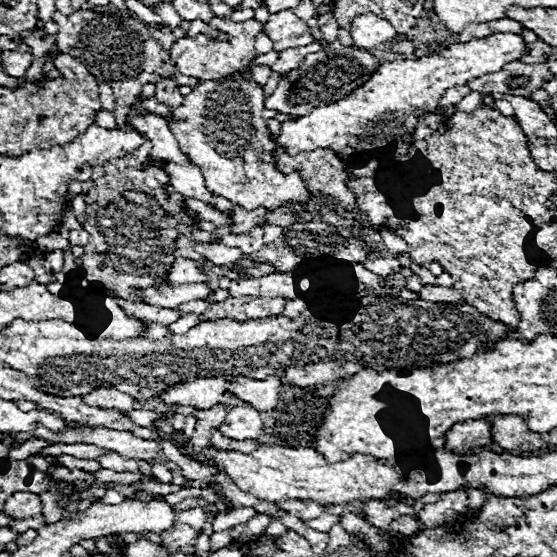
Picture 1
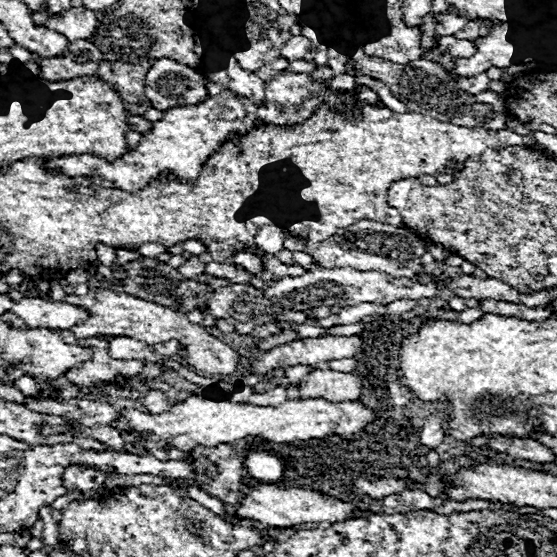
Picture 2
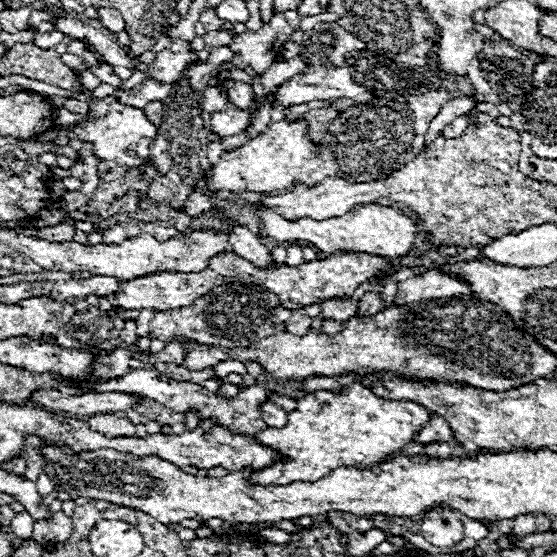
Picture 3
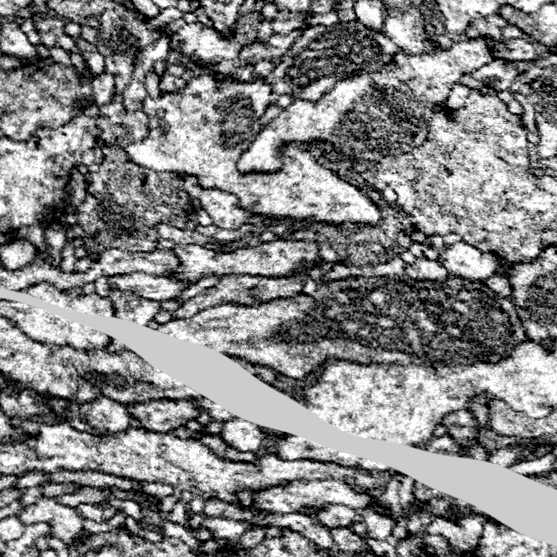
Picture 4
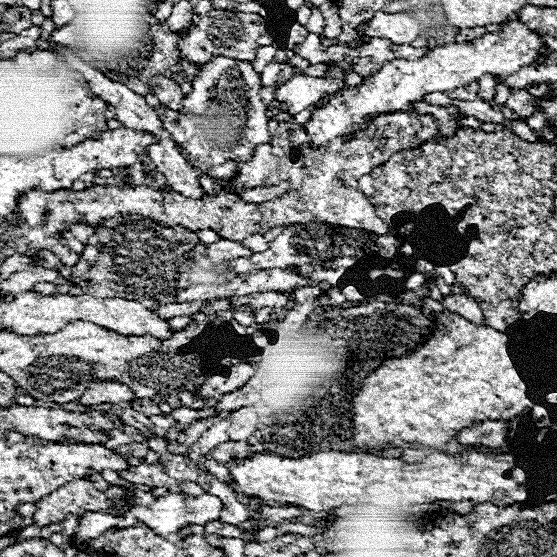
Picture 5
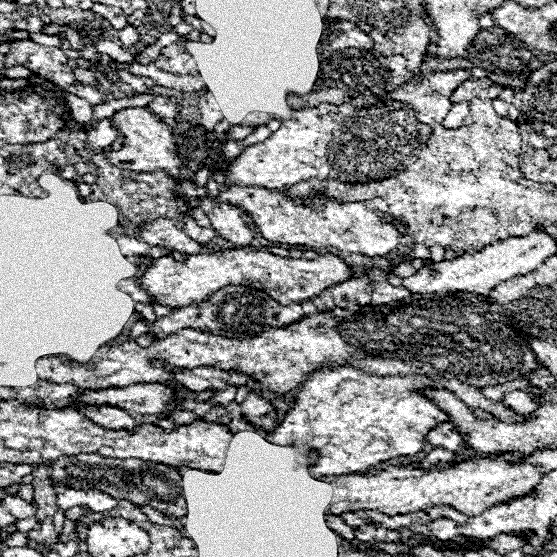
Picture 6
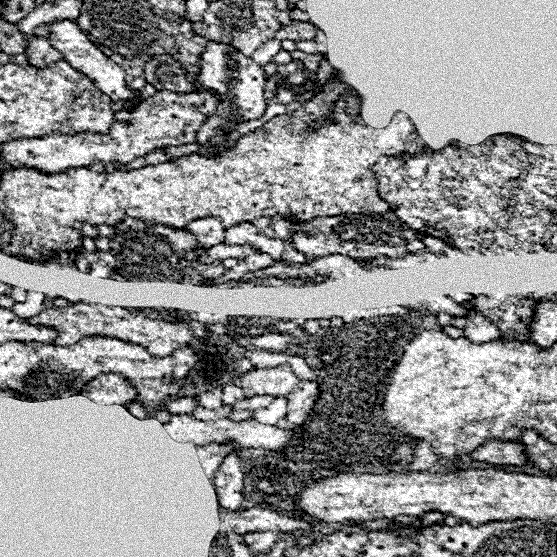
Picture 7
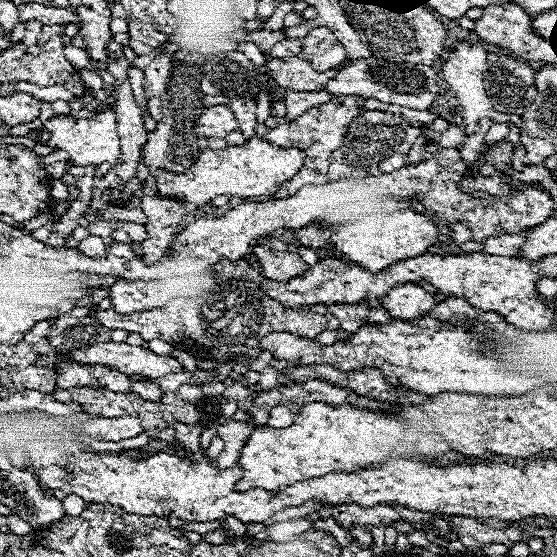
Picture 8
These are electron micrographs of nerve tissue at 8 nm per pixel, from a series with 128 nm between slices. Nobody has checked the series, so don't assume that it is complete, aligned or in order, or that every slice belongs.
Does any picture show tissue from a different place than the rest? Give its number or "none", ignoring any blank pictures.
none

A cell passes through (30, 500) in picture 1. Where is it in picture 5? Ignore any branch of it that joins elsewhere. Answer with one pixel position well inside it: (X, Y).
(80, 498)

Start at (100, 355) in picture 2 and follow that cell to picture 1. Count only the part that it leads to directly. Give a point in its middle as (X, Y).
(108, 399)

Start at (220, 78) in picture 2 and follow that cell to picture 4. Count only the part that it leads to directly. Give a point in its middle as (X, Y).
(209, 125)

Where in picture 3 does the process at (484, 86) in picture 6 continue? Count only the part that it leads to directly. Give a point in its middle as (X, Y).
(459, 106)

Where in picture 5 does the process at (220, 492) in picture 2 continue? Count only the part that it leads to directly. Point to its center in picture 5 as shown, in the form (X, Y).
(223, 455)

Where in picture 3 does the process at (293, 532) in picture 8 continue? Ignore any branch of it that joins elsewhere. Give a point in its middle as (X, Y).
(278, 537)

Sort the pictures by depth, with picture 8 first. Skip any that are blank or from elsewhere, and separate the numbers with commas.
8, 3, 6, 4, 1, 5, 7, 2

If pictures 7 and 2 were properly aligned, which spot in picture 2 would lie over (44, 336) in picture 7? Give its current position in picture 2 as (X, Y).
(44, 325)

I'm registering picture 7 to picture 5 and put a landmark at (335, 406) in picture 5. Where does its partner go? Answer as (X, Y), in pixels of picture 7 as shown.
(334, 421)

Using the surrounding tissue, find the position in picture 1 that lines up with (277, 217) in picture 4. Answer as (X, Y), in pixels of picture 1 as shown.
(272, 230)

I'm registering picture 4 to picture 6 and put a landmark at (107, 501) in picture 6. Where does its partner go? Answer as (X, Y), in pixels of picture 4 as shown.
(101, 518)

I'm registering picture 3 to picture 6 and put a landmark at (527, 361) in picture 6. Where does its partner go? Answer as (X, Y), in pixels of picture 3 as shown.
(527, 361)

